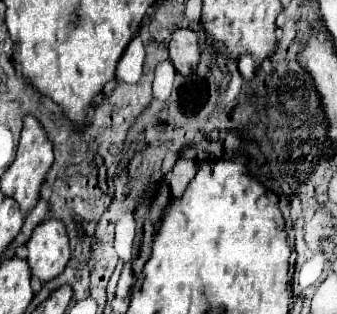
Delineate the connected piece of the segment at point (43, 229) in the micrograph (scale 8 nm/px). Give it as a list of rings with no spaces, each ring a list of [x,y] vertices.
[[[54,216],[34,228],[26,246],[32,276],[40,278],[42,282],[58,276],[70,260],[66,226],[62,226],[62,220]]]

